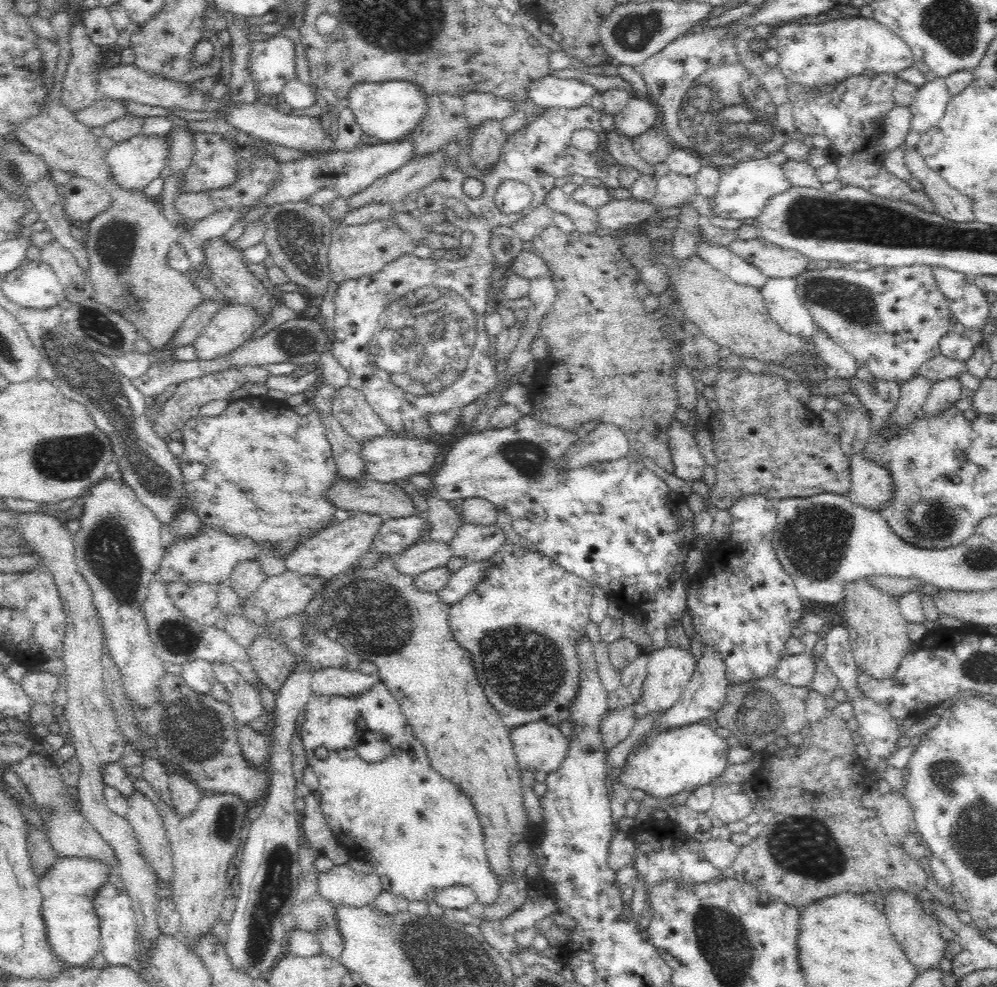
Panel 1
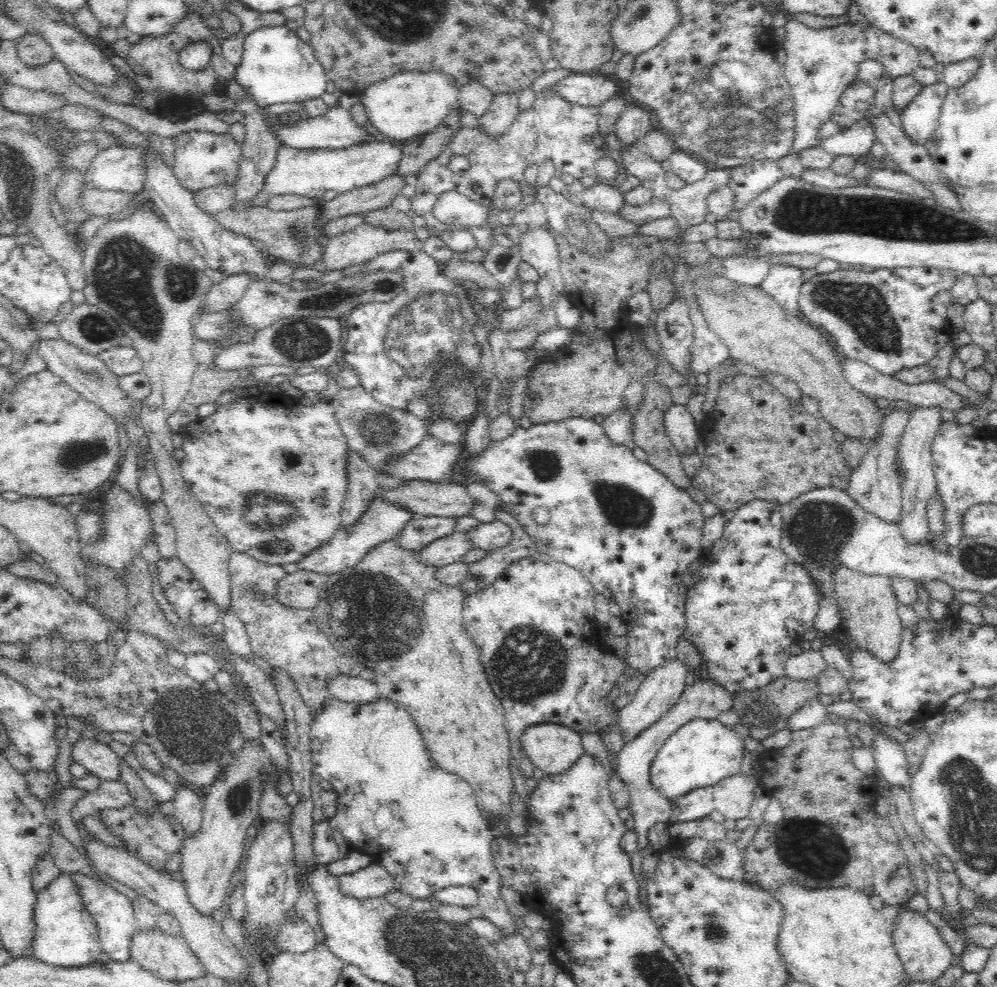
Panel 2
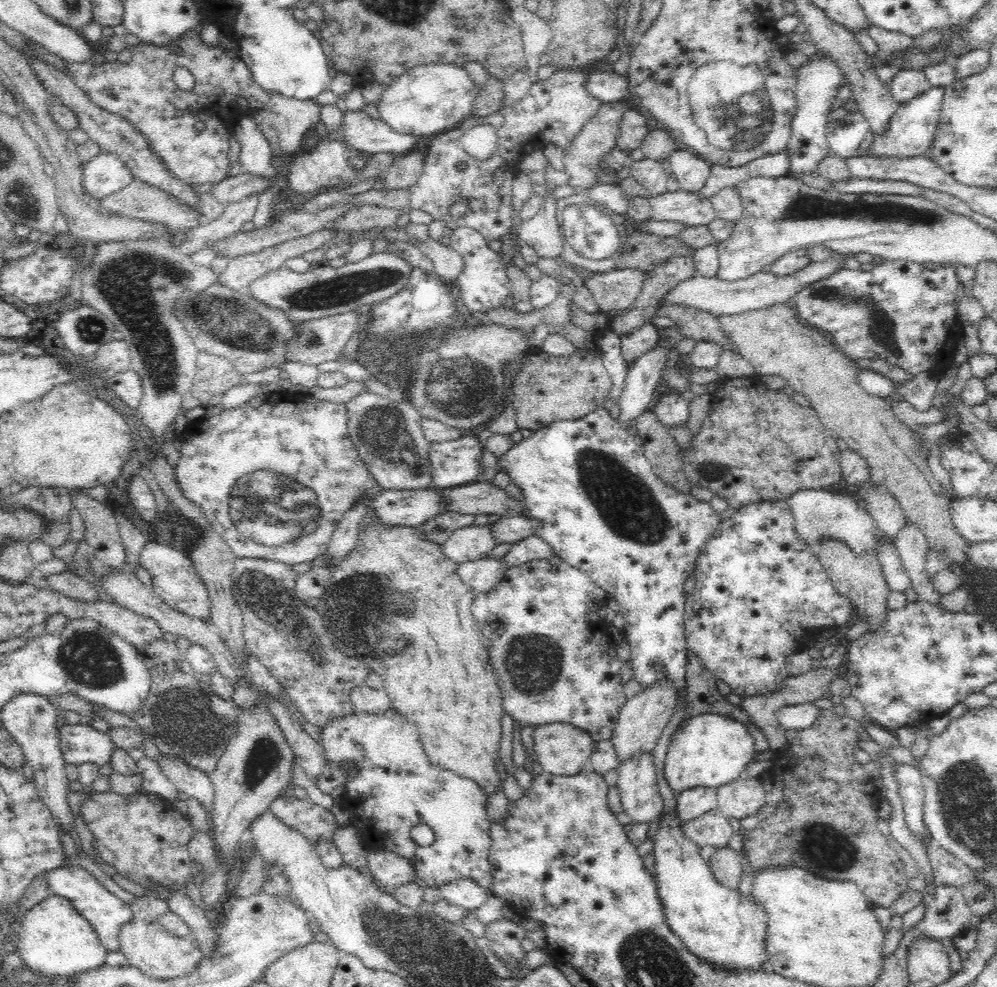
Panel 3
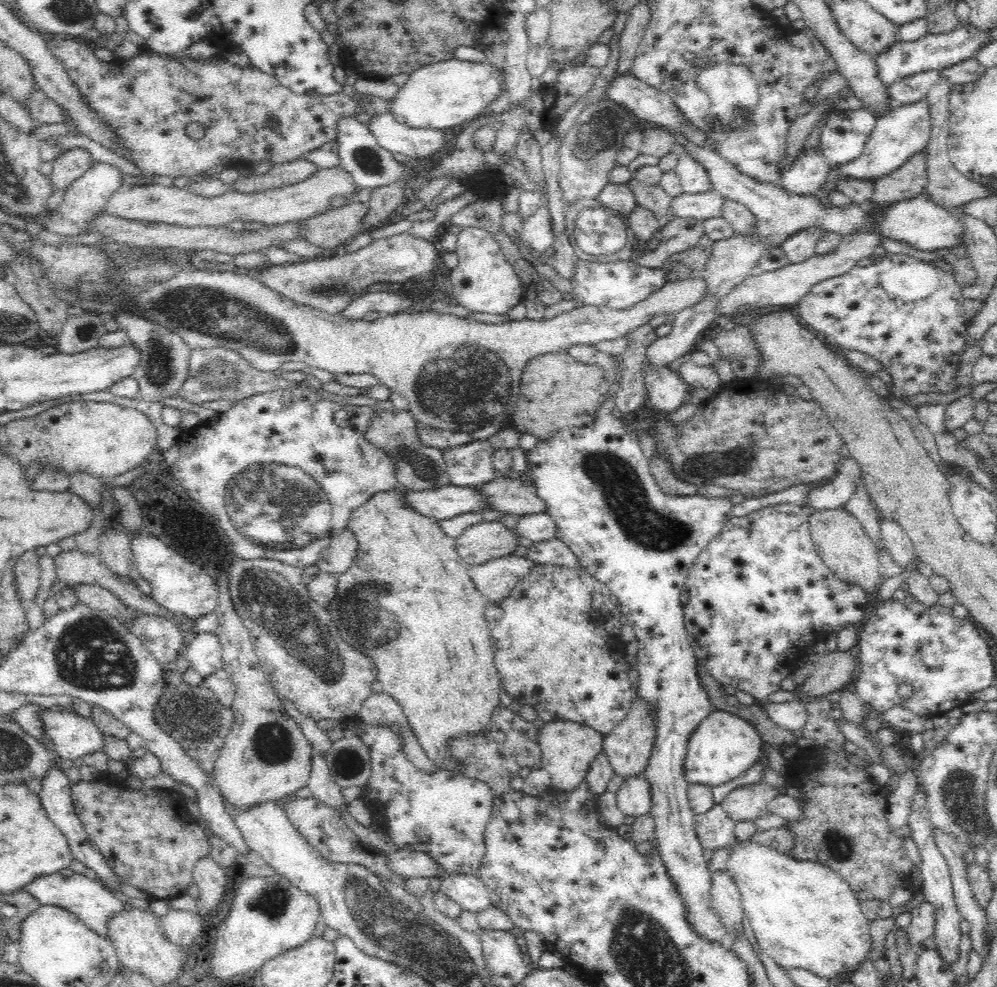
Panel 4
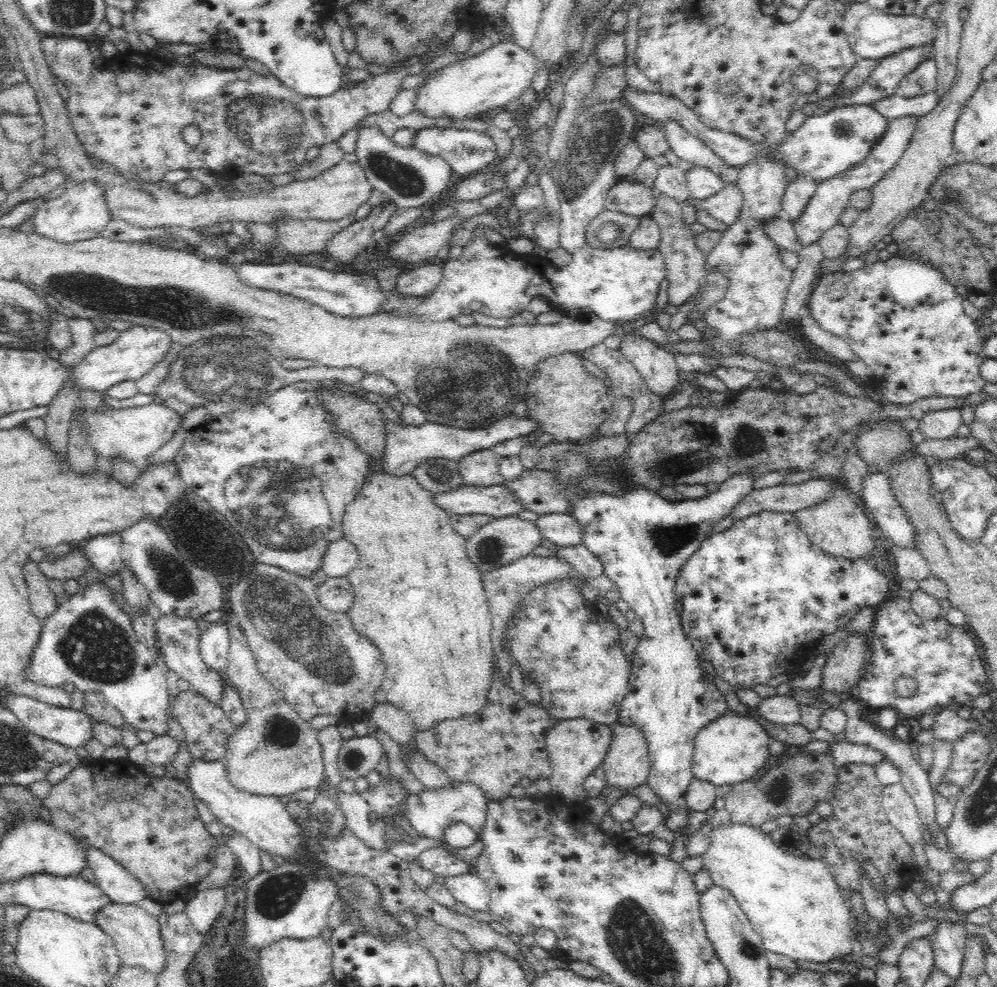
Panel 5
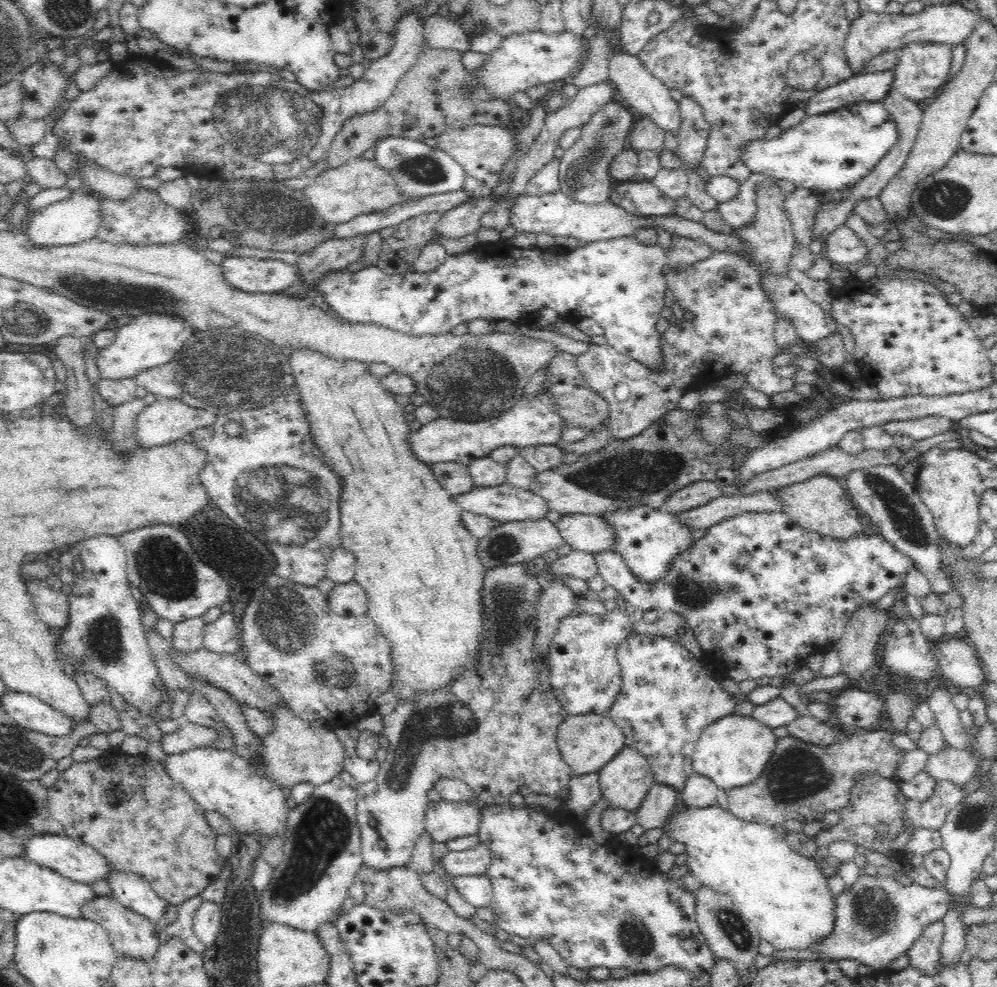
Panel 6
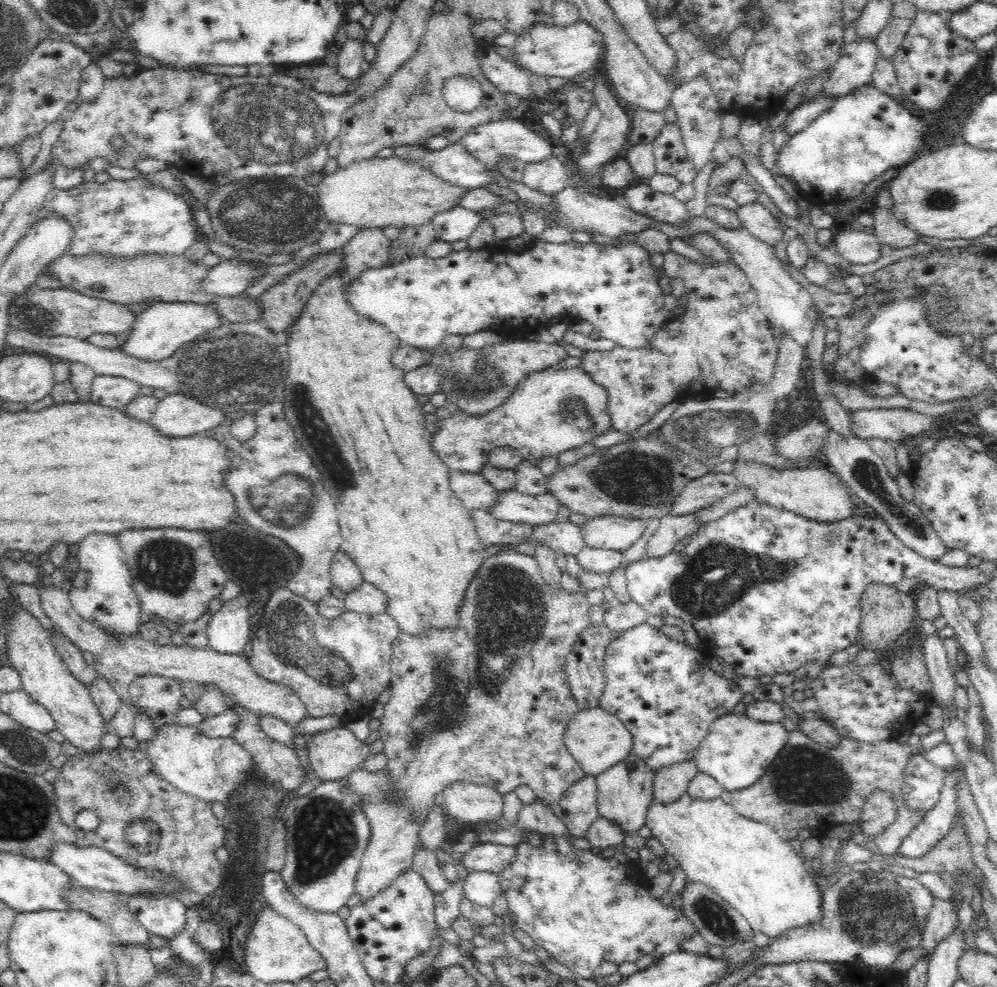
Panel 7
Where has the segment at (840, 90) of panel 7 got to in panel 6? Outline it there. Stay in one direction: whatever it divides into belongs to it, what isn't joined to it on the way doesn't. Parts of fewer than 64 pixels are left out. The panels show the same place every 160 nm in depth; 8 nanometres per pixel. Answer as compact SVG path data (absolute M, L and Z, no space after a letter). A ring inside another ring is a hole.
M961 5L928 6L923 12L906 14L860 14L851 22L845 41L846 57L853 75L859 75L864 66L883 52L902 49L909 43L939 43L952 46L964 44L980 22L979 10L971 12Z

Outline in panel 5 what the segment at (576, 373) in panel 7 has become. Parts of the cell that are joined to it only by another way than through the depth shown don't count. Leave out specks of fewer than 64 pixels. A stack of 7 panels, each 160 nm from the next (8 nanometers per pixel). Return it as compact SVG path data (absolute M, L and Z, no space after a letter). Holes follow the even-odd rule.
M512 413L500 418L498 422L493 422L490 426L479 429L460 429L428 421L418 426L402 426L390 419L385 420L385 429L385 449L384 456L381 458L381 468L384 469L384 473L396 477L411 474L420 462L429 458L448 458L459 461L467 454L491 449L495 444L505 440L518 437L531 439L540 435L539 424L535 420L528 418L527 415L516 417Z

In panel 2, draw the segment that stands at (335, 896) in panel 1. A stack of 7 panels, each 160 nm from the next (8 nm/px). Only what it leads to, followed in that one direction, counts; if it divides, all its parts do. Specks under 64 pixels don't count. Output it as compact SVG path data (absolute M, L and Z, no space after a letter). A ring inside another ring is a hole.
M376 861L353 872L337 876L342 894L352 898L380 898L393 888L394 877Z

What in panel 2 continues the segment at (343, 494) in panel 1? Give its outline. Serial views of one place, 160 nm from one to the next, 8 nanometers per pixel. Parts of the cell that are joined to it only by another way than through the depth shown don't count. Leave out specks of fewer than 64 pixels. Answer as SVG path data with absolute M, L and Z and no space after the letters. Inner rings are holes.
M408 481L394 490L380 490L376 498L422 516L460 518L470 516L476 506L466 486L428 481Z

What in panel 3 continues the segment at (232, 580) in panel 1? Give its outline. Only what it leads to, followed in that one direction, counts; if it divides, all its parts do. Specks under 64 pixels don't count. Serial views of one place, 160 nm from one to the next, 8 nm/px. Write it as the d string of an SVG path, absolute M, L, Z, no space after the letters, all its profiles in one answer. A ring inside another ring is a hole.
M238 557L233 570L233 595L243 617L243 635L248 650L281 682L307 722L323 727L338 717L354 713L354 705L350 700L351 690L365 684L370 670L364 658L350 657L340 651L329 637L322 615L295 595L294 587L298 577L292 565Z

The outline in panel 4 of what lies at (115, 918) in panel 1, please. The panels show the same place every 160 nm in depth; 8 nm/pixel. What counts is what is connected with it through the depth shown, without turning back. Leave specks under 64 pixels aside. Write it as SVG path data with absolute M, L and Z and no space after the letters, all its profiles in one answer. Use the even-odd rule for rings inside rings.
M69 867L63 868L54 874L35 878L28 886L24 886L30 896L36 898L41 905L59 906L75 914L84 924L96 934L108 936L108 920L122 912L128 905L121 902L116 895L109 891L102 883L94 880L90 874L76 873Z

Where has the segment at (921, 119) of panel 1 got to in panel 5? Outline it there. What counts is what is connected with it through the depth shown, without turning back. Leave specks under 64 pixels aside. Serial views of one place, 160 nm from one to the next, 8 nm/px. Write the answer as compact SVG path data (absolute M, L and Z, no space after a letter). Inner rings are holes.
M905 116L891 119L888 123L886 134L878 140L876 146L872 146L872 152L856 166L847 168L844 172L835 177L827 178L818 183L815 193L804 207L802 214L793 220L795 235L800 246L808 246L820 237L835 224L839 223L840 214L849 204L849 198L853 192L862 189L871 189L892 167L900 160L902 153L906 151L912 141L918 126L917 116Z

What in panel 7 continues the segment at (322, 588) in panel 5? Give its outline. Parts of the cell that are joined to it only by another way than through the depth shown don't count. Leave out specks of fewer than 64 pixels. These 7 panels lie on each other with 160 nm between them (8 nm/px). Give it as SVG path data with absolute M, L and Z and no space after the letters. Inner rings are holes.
M364 581L352 592L347 592L343 600L343 611L374 615L385 613L386 608L388 608L386 594Z

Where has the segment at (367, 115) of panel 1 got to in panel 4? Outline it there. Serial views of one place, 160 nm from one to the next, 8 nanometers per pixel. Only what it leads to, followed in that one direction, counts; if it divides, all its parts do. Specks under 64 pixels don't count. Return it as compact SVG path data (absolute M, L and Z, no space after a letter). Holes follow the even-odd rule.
M451 59L448 61L434 62L414 70L393 98L390 113L400 123L410 128L424 128L435 130L450 130L453 126L469 122L477 116L484 115L488 111L490 103L501 94L501 88L506 90L506 73L504 68L498 70L488 62L474 63L462 62L462 60Z

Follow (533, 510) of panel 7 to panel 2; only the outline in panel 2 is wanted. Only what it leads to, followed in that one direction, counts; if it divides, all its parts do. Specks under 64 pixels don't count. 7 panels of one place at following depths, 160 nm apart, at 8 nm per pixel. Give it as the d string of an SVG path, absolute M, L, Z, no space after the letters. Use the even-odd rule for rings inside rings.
M384 499L372 500L370 506L360 516L356 524L349 527L339 527L336 534L324 545L316 547L311 554L297 562L299 570L316 572L318 574L338 574L342 570L356 566L368 552L371 552L378 544L396 539L399 532L414 518L414 513L390 505Z

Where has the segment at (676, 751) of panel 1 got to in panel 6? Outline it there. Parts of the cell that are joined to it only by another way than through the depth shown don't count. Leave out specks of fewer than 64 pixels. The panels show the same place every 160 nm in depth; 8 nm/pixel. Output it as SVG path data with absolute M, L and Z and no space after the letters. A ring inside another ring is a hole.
M733 713L713 722L702 731L692 756L693 770L710 778L719 789L725 791L746 786L762 775L772 758L777 740L772 728L764 726L752 715Z

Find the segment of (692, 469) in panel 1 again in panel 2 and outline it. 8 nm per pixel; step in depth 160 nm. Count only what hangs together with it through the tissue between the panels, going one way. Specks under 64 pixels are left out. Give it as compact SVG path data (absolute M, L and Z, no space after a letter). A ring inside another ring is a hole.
M670 404L664 412L664 426L671 447L680 455L696 453L696 442L702 438L702 425L696 424L686 405Z

